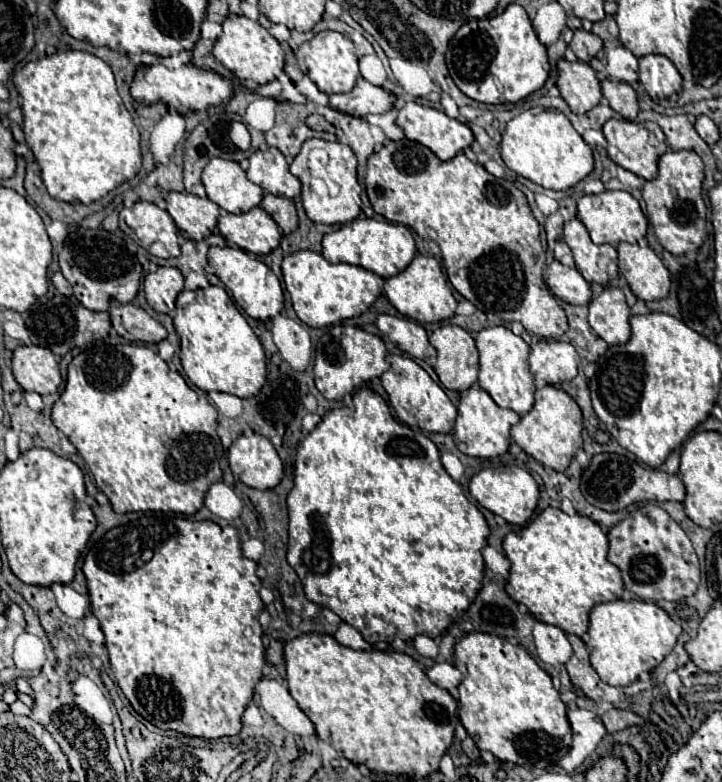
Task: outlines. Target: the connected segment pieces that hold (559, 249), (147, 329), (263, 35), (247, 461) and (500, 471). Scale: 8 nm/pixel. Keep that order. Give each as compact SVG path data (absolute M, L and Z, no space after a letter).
M558 238L558 240L556 240L556 246L554 246L554 258L556 258L558 262L566 264L566 266L574 266L572 250L568 248L568 244L566 244L562 238Z
M110 304L110 320L114 330L130 342L154 342L166 338L166 328L156 322L150 314L146 314L136 304Z
M230 14L222 24L222 36L216 40L214 58L224 64L238 80L252 80L254 84L266 84L276 80L284 72L284 50L274 36L258 22L242 16Z
M260 434L238 436L228 450L228 462L232 474L250 488L270 490L282 480L280 456Z
M518 466L480 470L470 480L470 494L480 506L502 516L510 524L526 524L530 520L530 516L534 514L538 498L540 498L540 490L538 490L536 480L530 476L528 470L518 468Z

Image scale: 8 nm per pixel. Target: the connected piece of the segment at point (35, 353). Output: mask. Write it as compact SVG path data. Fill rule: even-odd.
M18 346L12 354L14 380L28 392L54 394L60 386L60 368L54 354L42 346Z

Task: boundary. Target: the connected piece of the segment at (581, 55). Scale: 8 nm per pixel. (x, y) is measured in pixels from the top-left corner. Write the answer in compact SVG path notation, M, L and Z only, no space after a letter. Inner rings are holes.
M580 28L580 30L574 30L574 38L568 46L572 48L572 52L576 54L578 60L590 62L598 54L598 50L602 50L602 40L596 34Z

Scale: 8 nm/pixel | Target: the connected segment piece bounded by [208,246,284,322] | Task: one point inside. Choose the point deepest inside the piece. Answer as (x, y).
(256, 289)

